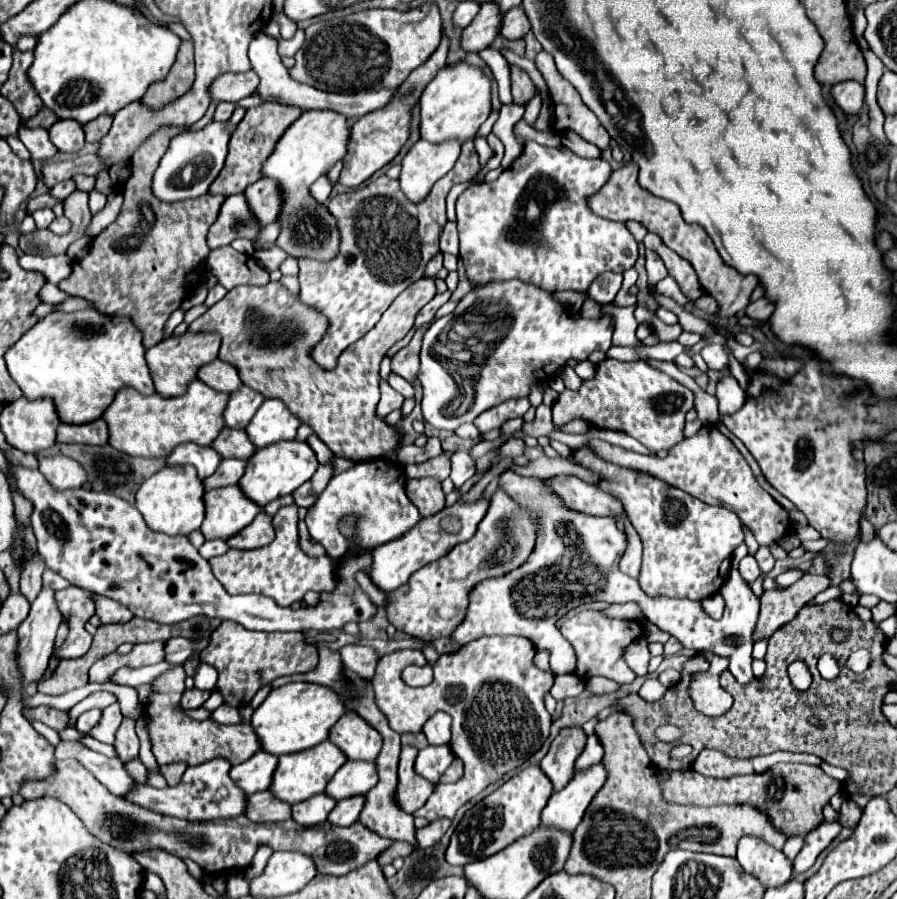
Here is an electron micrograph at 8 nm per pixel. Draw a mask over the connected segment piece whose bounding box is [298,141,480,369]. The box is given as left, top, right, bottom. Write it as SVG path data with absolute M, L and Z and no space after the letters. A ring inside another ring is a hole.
M466 141L464 145L462 145L462 153L460 153L460 157L458 157L458 161L456 161L456 165L452 167L452 171L450 173L446 173L442 179L438 179L436 183L434 183L434 187L432 187L432 191L430 191L430 195L426 197L426 201L422 201L422 203L412 203L412 201L408 201L406 197L404 197L404 193L402 193L402 189L400 189L400 185L398 185L398 181L396 179L390 179L390 177L386 177L386 175L380 175L376 181L372 181L370 185L366 185L366 187L362 187L362 189L356 189L356 191L350 191L350 193L340 193L340 195L336 195L334 199L330 199L330 203L328 203L328 211L332 213L332 217L336 219L336 227L338 227L338 231L340 231L340 251L338 251L338 255L332 259L332 261L328 261L328 263L322 263L322 261L316 261L316 259L300 259L298 261L298 267L300 267L300 301L302 303L306 303L306 305L312 305L312 307L318 307L320 311L324 311L324 315L328 315L328 321L330 321L330 327L328 327L328 333L326 333L326 337L322 339L322 343L318 343L316 347L314 347L314 351L312 351L312 357L314 357L314 361L318 361L318 365L322 365L322 367L326 367L326 369L332 369L334 365L336 365L336 361L338 361L338 357L340 357L340 353L348 347L348 345L352 345L354 341L358 341L370 327L374 327L378 321L380 321L380 317L382 317L382 313L390 307L390 303L406 289L406 287L410 287L414 281L418 281L422 275L424 275L424 267L426 267L426 263L434 257L434 253L438 253L440 249L438 249L438 237L440 237L440 229L442 229L442 221L440 219L444 219L444 223L448 221L446 219L446 195L448 195L448 191L452 189L452 185L456 185L456 183L464 183L464 181L468 181L468 179L472 179L476 173L478 173L478 169L480 169L480 165L478 165L478 153L476 153L476 149L474 149L474 143L472 141ZM426 227L430 227L430 229L434 229L434 241L426 241Z

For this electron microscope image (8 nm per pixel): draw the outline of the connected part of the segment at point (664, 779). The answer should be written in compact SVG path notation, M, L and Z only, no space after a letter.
M776 763L772 769L760 775L734 775L726 779L702 777L692 769L686 771L660 771L660 785L664 789L666 801L682 805L732 805L746 803L754 805L758 811L766 813L776 829L782 829L790 835L806 835L824 821L822 807L830 801L834 793L842 789L842 783L828 777L820 767L796 765L796 763Z

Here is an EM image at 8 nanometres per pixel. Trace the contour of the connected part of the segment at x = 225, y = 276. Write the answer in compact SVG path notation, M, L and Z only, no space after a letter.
M230 245L214 249L208 257L206 269L226 289L234 289L238 285L266 285L270 281L268 271L258 267L252 255L238 253Z

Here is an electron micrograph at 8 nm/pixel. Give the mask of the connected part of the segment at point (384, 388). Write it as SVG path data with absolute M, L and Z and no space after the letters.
M386 381L380 383L380 391L382 391L382 397L380 397L380 403L376 407L376 413L378 417L386 417L388 413L392 413L394 409L400 409L400 401L404 401L404 397L400 393L396 393Z

